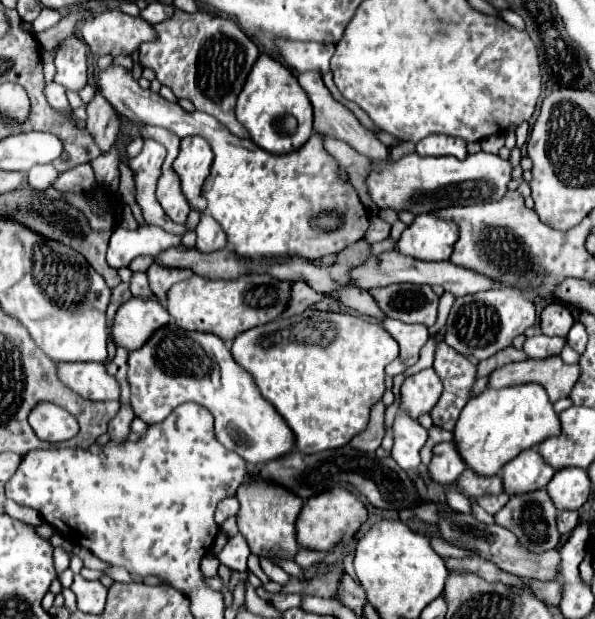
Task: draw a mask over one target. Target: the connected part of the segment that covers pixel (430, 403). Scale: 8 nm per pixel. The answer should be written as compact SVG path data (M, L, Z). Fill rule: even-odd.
M432 367L422 369L410 377L406 377L400 389L398 409L406 411L412 419L418 419L424 413L430 413L436 401L440 399L442 383Z

